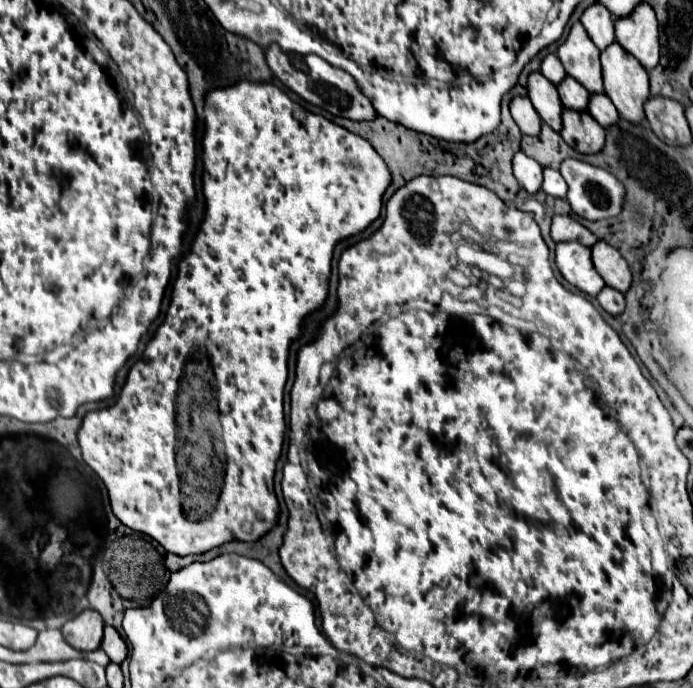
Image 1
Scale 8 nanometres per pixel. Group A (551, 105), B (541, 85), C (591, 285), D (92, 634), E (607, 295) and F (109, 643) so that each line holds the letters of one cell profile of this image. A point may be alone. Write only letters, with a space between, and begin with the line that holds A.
A B
C
D
E
F

